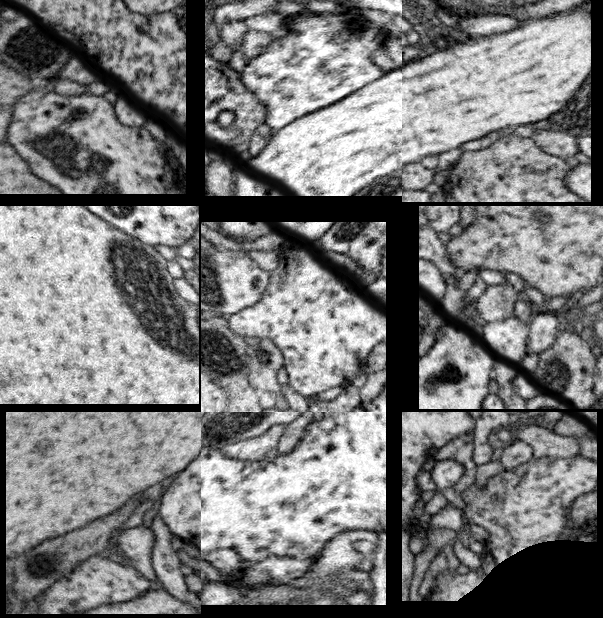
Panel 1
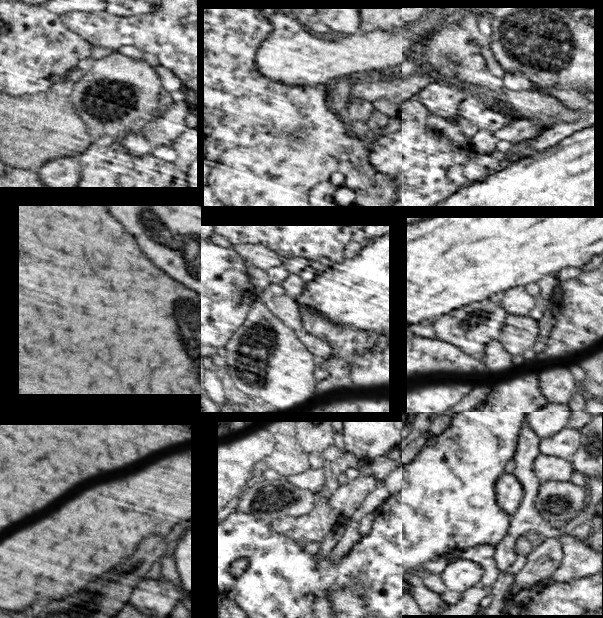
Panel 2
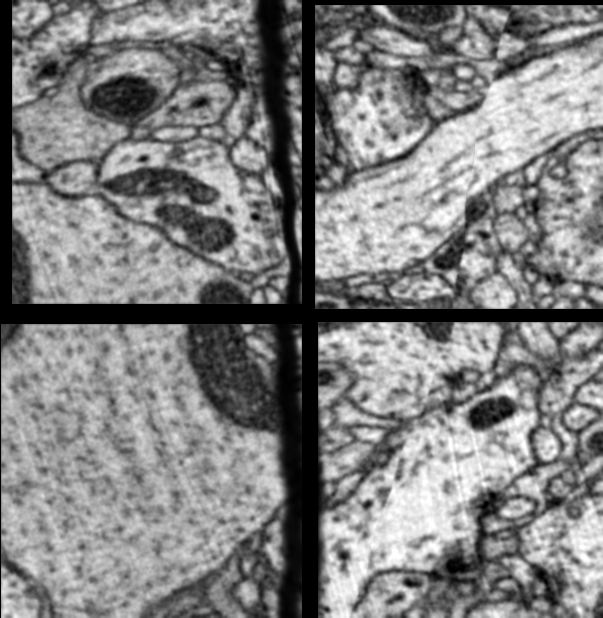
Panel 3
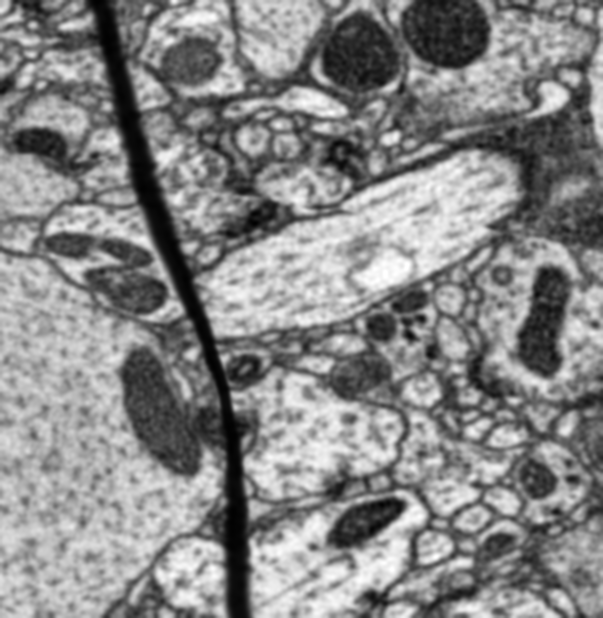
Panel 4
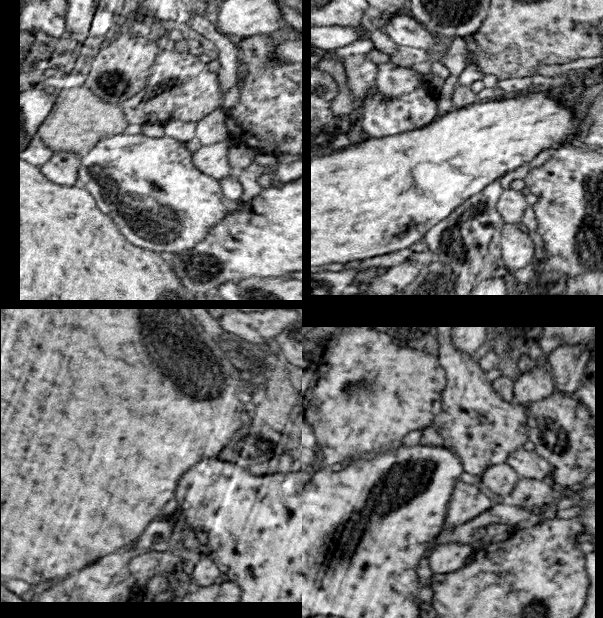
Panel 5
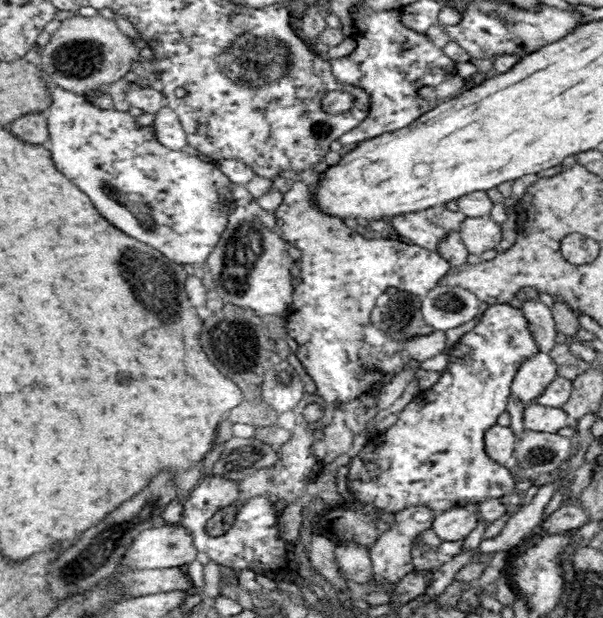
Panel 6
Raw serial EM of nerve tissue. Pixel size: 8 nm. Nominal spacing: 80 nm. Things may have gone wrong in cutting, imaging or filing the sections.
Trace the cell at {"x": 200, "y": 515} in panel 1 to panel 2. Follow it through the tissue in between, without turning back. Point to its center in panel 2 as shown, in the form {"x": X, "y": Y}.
{"x": 447, "y": 500}

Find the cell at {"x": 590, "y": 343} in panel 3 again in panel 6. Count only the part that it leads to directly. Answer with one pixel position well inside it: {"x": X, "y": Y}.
{"x": 536, "y": 372}

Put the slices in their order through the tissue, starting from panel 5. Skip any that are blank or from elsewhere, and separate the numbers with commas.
5, 4, 3, 1, 2, 6

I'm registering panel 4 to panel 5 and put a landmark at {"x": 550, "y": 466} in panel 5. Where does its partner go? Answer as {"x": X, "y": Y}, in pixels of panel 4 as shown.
{"x": 527, "y": 505}

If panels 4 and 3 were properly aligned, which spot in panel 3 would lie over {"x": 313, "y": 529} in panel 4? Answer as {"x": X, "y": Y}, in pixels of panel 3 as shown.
{"x": 441, "y": 427}

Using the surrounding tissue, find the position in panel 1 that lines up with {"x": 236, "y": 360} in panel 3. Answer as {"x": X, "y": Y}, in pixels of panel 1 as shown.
{"x": 167, "y": 302}

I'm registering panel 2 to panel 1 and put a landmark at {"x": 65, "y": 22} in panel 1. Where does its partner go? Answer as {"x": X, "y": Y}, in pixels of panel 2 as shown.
{"x": 165, "y": 58}

